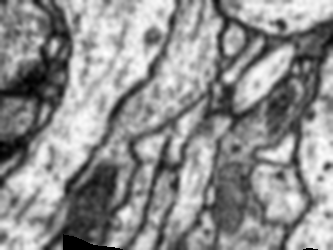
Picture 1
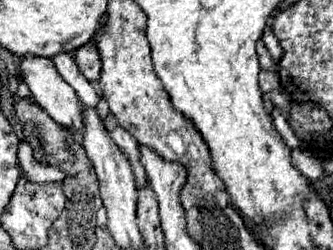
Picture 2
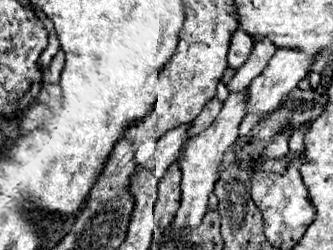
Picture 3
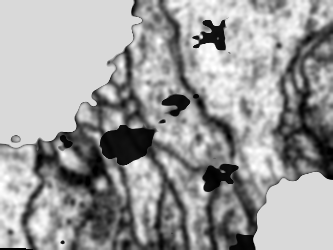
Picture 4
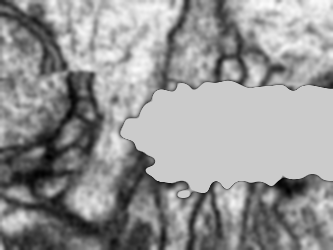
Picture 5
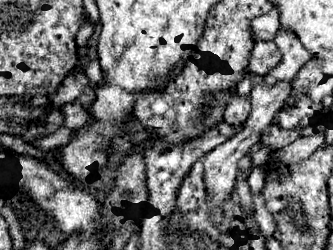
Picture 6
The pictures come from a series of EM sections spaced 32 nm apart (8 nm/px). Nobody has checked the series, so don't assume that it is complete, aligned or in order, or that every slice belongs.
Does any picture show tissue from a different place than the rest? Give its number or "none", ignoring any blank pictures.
none

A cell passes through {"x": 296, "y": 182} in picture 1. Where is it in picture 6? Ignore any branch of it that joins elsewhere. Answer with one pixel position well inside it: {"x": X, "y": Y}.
{"x": 297, "y": 196}

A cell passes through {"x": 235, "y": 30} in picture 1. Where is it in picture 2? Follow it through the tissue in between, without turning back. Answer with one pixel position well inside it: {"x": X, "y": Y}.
{"x": 89, "y": 64}

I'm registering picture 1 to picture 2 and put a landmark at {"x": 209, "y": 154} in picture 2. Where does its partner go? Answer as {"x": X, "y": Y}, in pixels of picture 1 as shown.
{"x": 107, "y": 122}

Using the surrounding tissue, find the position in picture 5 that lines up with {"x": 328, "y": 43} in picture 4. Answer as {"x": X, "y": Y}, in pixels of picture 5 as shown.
{"x": 19, "y": 28}

